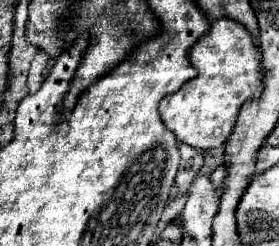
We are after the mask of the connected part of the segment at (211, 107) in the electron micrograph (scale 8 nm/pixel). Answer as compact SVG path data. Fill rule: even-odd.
M223 17L223 19L211 21L211 29L203 37L199 37L199 41L189 49L189 63L197 71L197 77L189 79L179 91L163 97L159 103L159 115L165 123L165 127L175 133L177 141L187 143L195 149L203 149L203 151L221 147L233 131L233 125L237 121L237 113L239 113L241 105L247 99L259 97L259 89L261 89L259 49L253 45L249 31L241 23Z

